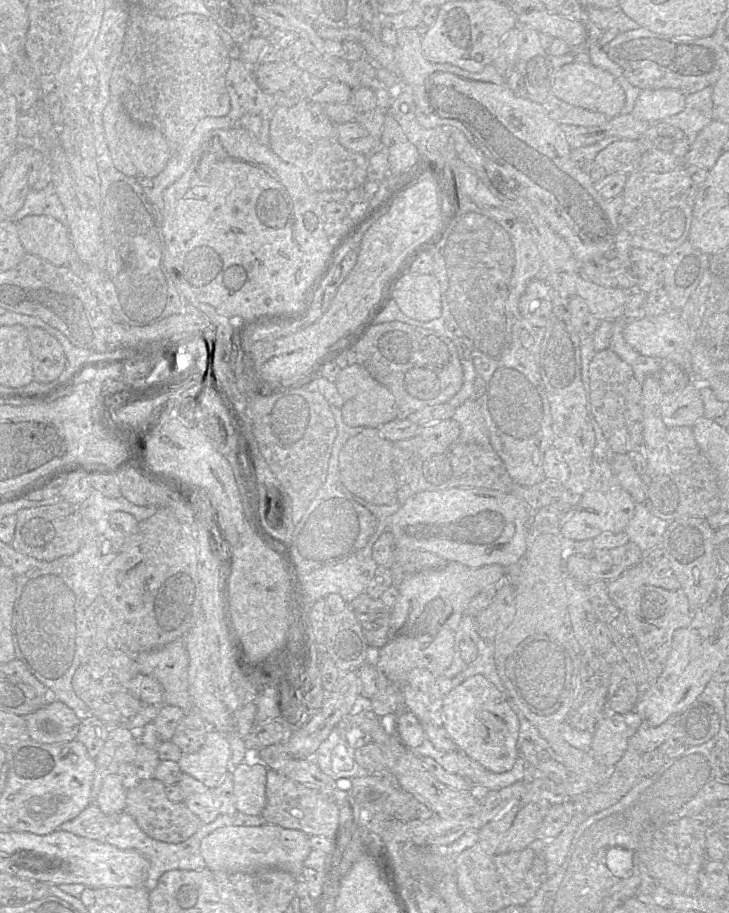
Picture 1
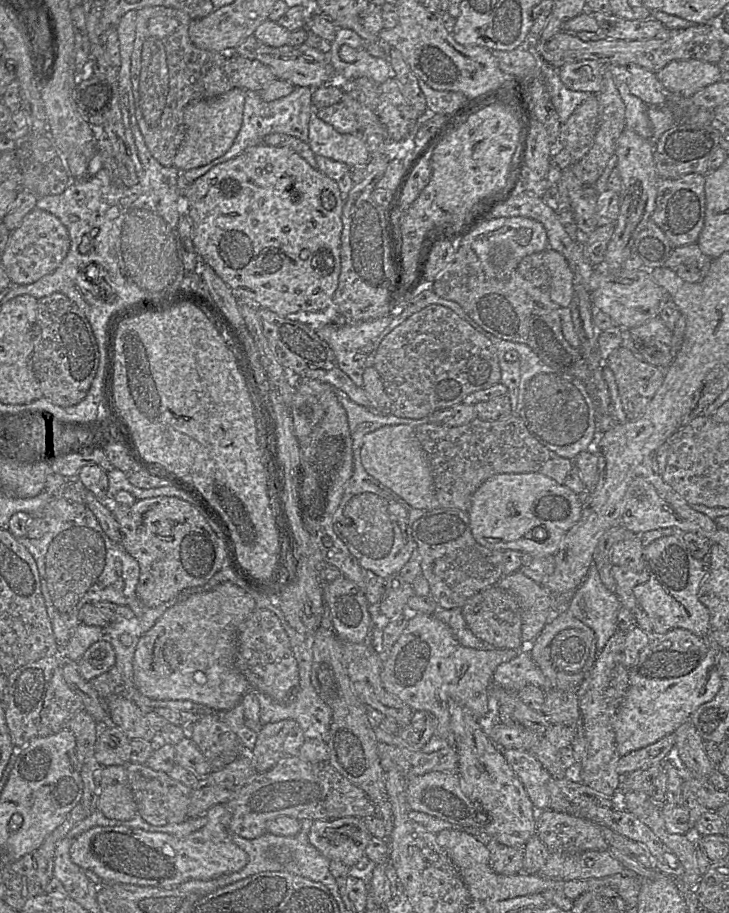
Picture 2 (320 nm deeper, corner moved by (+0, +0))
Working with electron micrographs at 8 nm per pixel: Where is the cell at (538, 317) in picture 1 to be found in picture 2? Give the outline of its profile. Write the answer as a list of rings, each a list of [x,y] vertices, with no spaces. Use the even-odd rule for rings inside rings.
[[[547,248],[543,251],[543,261],[551,278],[550,297],[561,307],[570,307],[574,297],[574,275],[565,257]]]

